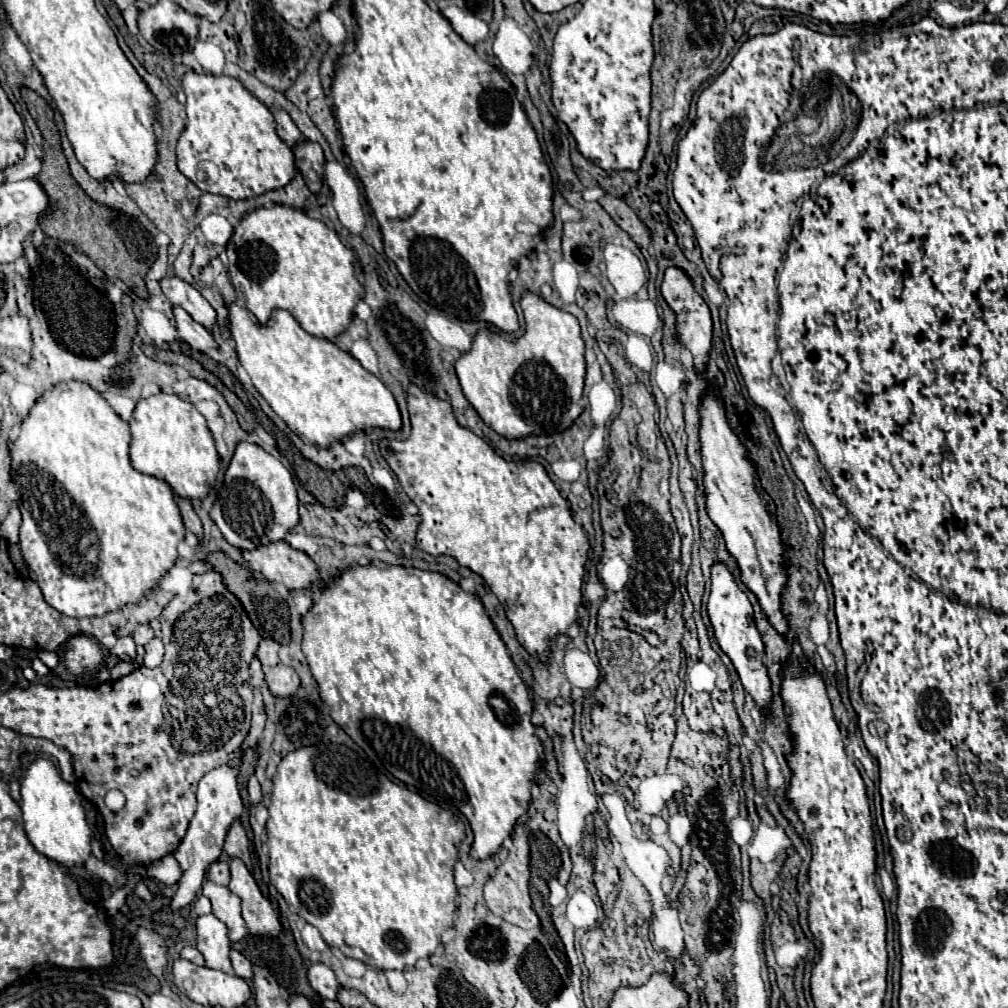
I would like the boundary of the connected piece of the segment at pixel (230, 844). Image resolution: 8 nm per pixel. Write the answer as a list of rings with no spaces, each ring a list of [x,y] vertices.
[[[234,820],[232,826],[228,828],[228,836],[226,836],[226,842],[224,842],[224,852],[230,858],[242,858],[250,866],[248,838],[246,838],[246,830],[242,828],[240,820]]]

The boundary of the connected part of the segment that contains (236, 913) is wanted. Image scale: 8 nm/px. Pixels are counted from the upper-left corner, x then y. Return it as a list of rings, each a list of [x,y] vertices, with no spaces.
[[[206,882],[202,894],[208,896],[212,902],[212,914],[226,924],[230,940],[232,942],[242,940],[248,934],[248,928],[240,914],[240,898],[232,894],[226,886],[220,886],[214,882]]]

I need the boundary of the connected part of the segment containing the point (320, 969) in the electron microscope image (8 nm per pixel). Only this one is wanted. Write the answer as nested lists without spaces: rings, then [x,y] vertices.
[[[310,962],[308,968],[308,980],[312,984],[312,988],[322,996],[322,998],[330,998],[330,1000],[336,1000],[336,992],[340,988],[334,972],[326,966],[326,964],[320,964],[320,962]]]

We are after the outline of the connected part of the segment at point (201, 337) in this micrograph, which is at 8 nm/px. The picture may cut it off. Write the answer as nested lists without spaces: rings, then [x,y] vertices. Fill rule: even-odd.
[[[174,306],[172,312],[174,312],[174,320],[176,320],[176,330],[184,342],[188,342],[192,348],[196,348],[200,352],[208,352],[208,350],[218,348],[212,334],[202,324],[194,322],[192,316],[188,312],[184,312],[184,308]]]

